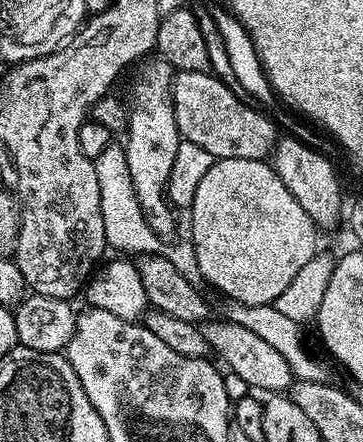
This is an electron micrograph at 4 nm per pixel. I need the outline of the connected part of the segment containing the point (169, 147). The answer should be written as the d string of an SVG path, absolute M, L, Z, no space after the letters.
M144 58L130 69L126 77L127 144L122 145L122 150L129 166L131 185L137 194L137 202L141 206L145 222L149 222L151 232L157 234L164 242L170 241L176 235L174 232L177 212L165 195L165 185L177 158L177 146L181 143L171 97L171 86L175 83L176 75L169 61L162 58Z

